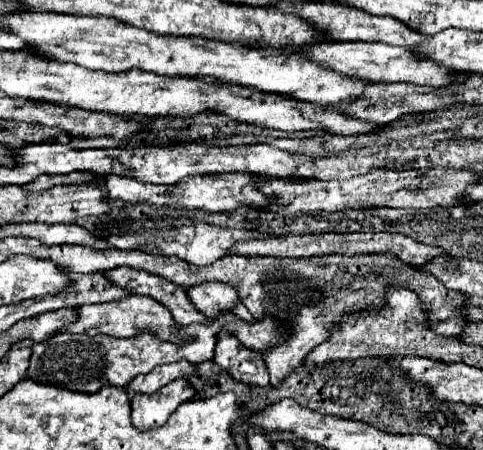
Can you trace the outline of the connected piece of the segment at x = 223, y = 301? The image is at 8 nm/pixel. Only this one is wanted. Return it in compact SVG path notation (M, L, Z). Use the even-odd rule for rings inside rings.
M201 283L201 285L193 285L187 287L187 297L193 303L193 307L201 313L205 313L205 317L215 317L221 311L229 309L233 311L237 317L245 319L245 321L253 321L251 313L241 305L237 291L231 285L225 283Z

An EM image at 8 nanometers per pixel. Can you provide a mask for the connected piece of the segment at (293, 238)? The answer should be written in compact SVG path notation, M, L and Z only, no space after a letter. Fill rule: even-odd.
M315 233L315 235L287 235L287 237L269 237L255 241L239 241L229 249L233 255L281 255L281 257L311 257L311 255L359 255L359 253L393 253L401 261L423 267L437 257L451 257L443 249L435 249L433 245L419 243L401 233Z

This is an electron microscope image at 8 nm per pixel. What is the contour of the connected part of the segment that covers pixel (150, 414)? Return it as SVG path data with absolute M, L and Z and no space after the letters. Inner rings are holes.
M187 379L171 381L153 395L133 395L131 397L131 419L137 429L157 429L165 425L169 415L185 401L195 399L197 391Z

